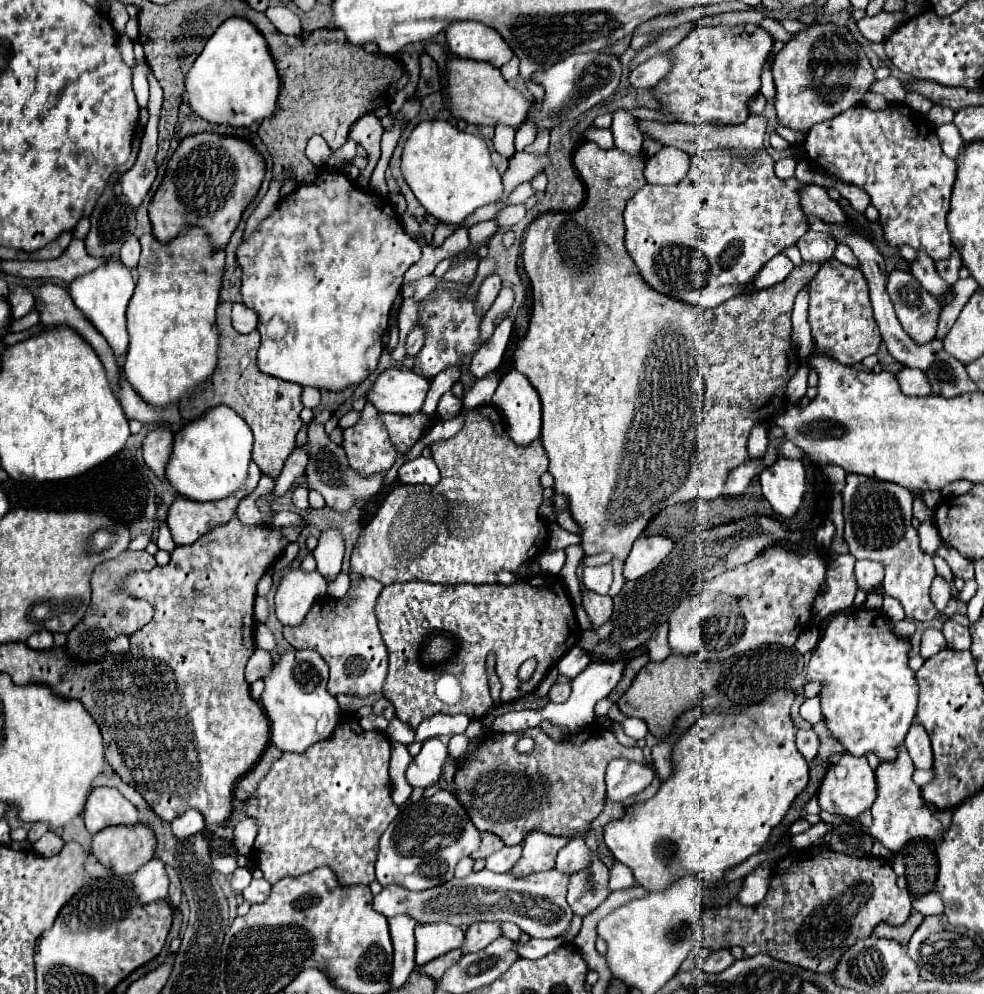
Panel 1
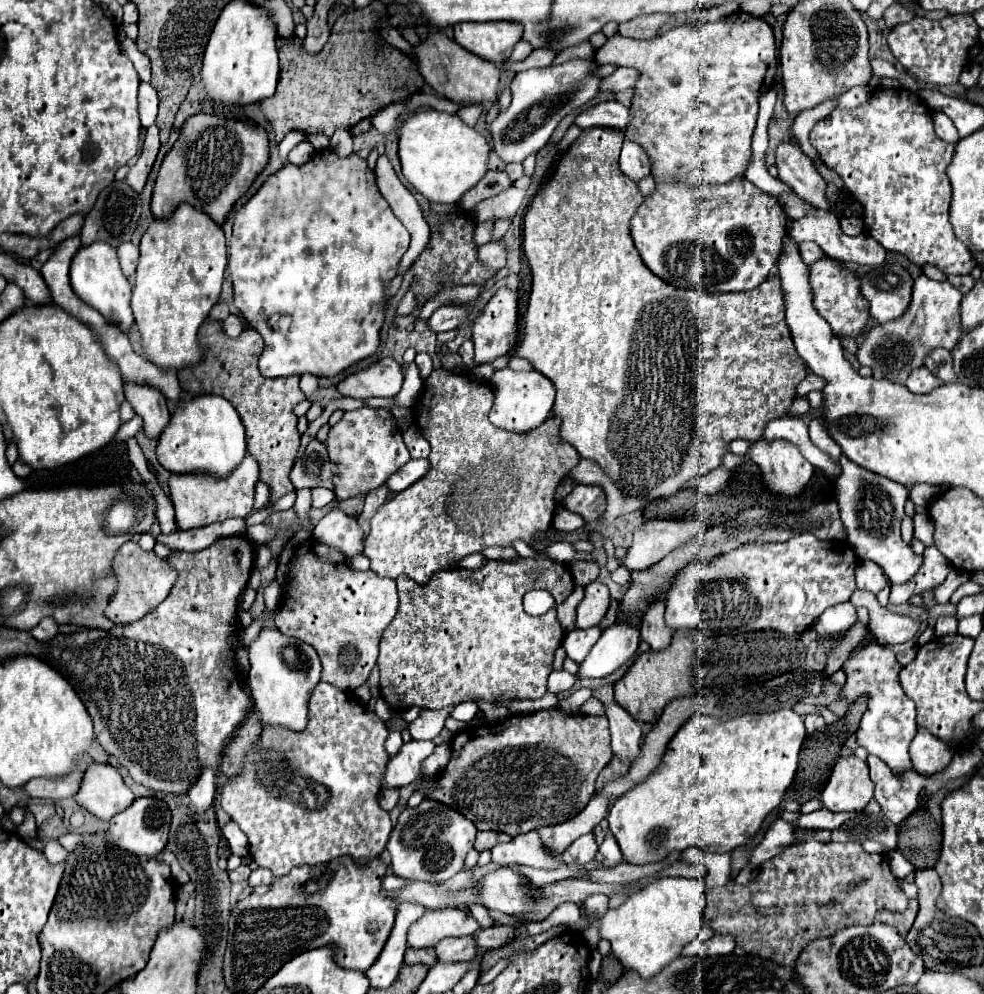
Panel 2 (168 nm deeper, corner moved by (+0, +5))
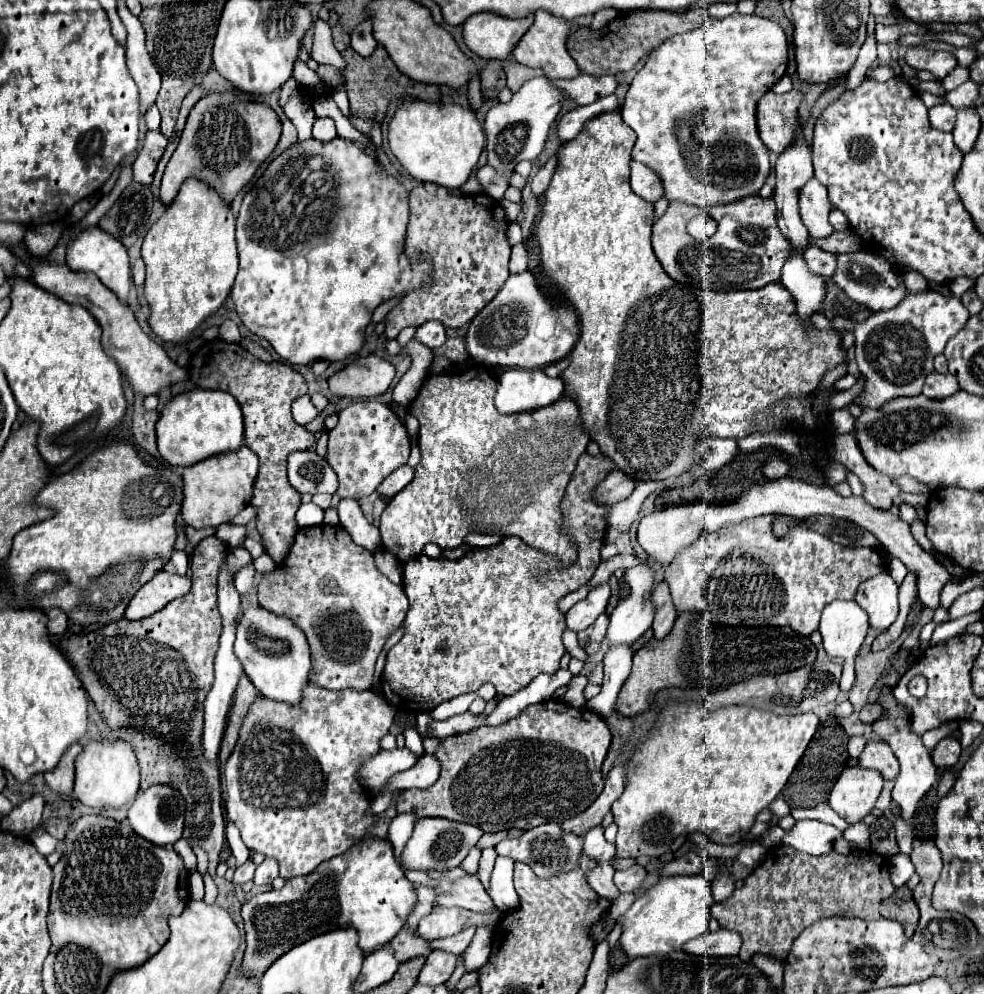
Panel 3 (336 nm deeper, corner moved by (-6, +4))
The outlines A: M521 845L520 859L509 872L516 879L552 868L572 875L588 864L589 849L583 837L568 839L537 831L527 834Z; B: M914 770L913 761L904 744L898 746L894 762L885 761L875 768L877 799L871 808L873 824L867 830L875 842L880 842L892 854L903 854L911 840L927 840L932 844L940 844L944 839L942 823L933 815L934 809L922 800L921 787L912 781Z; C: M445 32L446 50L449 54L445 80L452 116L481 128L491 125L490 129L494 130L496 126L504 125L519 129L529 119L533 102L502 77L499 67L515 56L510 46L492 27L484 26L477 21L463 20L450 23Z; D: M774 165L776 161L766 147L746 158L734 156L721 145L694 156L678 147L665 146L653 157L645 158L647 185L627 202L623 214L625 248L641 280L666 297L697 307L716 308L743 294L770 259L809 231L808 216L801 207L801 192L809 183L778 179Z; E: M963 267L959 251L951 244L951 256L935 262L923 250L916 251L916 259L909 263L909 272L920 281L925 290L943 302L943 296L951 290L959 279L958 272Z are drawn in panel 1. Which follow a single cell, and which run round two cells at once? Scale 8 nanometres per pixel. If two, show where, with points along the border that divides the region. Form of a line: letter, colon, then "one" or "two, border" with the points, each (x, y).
A: two, border (569, 839), (555, 854), (553, 867)
B: one
C: two, border (449, 54), (451, 53), (459, 58), (481, 60), (498, 68)
D: two, border (691, 156), (687, 172), (677, 182), (647, 183)
E: two, border (935, 262), (936, 272), (950, 286)

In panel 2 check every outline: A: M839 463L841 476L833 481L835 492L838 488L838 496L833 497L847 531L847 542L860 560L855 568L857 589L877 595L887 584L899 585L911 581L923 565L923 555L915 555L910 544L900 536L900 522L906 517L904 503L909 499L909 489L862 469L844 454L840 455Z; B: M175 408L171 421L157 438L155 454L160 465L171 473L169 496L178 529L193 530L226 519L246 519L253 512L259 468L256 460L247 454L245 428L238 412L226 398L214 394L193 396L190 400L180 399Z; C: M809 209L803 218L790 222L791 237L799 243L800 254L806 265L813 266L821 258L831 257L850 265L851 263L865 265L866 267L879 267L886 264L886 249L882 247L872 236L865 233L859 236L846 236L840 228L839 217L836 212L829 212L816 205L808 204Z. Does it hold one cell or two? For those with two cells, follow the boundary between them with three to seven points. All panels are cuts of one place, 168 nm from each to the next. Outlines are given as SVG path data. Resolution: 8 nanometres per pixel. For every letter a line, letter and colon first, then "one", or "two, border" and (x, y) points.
A: two, border (860, 560), (873, 561), (881, 569), (889, 583)
B: two, border (246, 452), (239, 464), (224, 477), (218, 477), (208, 472), (171, 473)
C: two, border (799, 243), (804, 240), (814, 241), (827, 256)

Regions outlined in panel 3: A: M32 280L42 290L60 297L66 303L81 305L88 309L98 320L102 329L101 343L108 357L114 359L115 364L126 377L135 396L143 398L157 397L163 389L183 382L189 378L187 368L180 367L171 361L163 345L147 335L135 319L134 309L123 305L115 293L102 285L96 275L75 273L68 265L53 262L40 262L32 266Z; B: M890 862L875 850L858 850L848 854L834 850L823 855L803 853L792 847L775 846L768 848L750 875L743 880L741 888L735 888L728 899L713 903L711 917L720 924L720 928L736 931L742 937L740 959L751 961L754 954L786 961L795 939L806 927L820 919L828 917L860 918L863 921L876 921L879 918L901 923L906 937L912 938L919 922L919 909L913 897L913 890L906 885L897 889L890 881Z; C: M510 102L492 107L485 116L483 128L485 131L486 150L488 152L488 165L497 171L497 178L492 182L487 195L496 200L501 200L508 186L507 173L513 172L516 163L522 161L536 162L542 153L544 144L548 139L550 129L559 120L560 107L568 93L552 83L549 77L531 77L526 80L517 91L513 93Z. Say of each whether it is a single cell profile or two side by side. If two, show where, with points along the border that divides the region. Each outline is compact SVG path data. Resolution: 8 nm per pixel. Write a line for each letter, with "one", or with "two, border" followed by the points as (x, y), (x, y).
A: one
B: two, border (896, 888), (878, 907), (881, 917)
C: one

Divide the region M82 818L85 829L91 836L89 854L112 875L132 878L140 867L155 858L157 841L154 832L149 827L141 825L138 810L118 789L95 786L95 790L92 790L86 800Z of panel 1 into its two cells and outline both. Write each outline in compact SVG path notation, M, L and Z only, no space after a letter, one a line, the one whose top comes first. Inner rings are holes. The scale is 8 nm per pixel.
M95 786L86 800L82 818L90 836L108 827L134 827L141 823L136 807L110 786Z
M138 823L134 827L120 826L103 829L91 836L91 846L88 850L89 854L92 854L98 860L98 863L101 863L112 875L132 878L137 874L140 867L155 858L156 845L154 832L149 827Z

